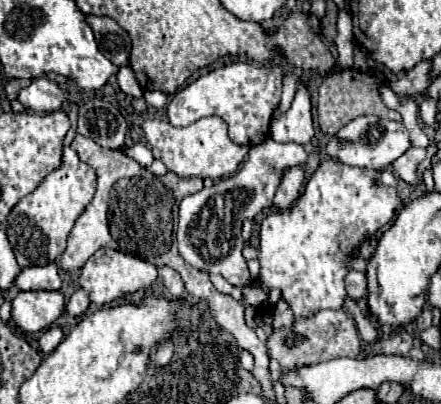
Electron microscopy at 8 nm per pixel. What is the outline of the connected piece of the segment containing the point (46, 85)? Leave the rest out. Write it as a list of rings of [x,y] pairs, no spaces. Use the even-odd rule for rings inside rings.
[[[35,78],[19,92],[17,100],[31,112],[55,112],[63,106],[65,96],[55,82],[47,78]]]

